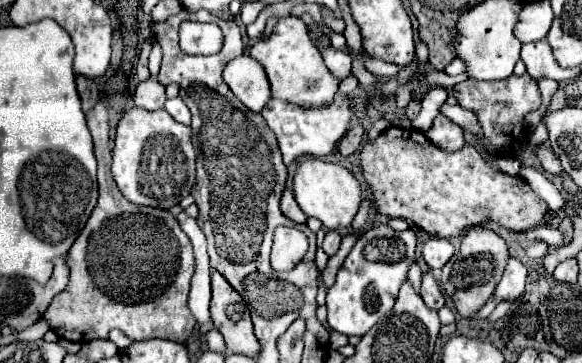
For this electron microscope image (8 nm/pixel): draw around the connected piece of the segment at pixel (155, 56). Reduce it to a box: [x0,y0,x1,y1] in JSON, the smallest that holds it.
[147,36,162,77]

